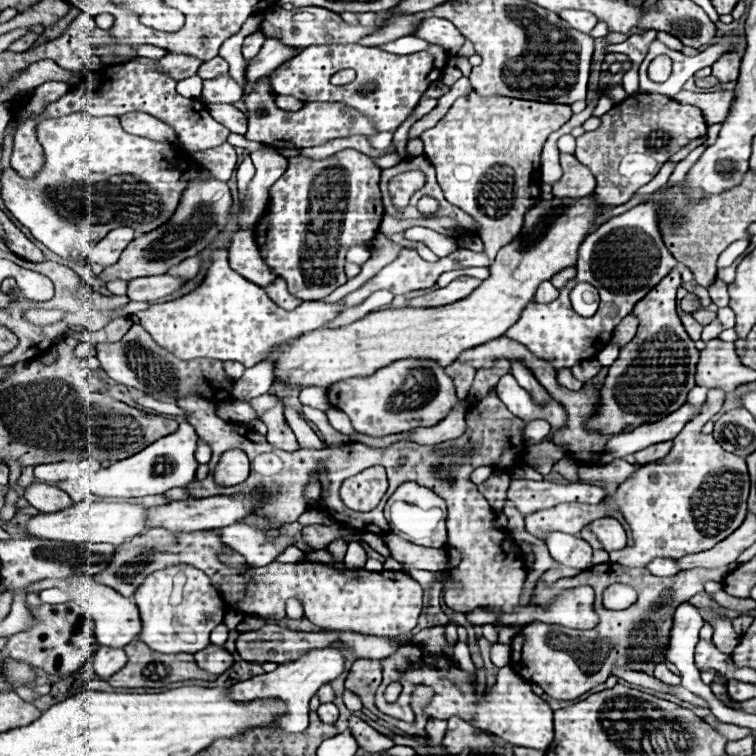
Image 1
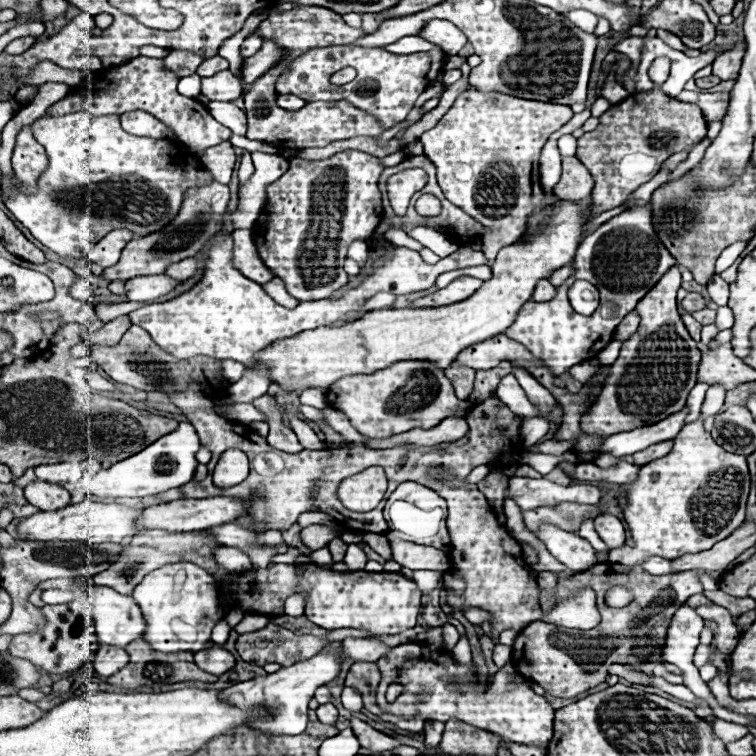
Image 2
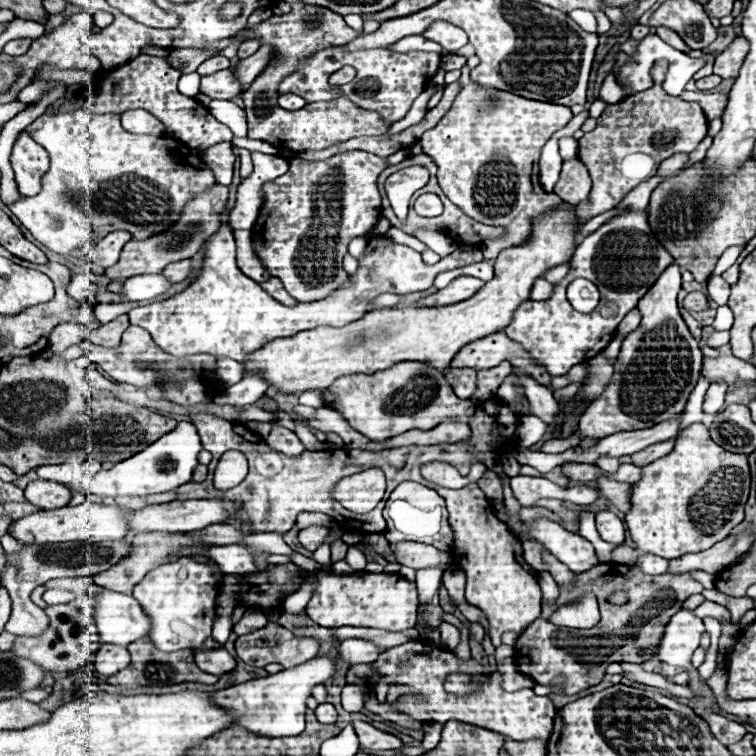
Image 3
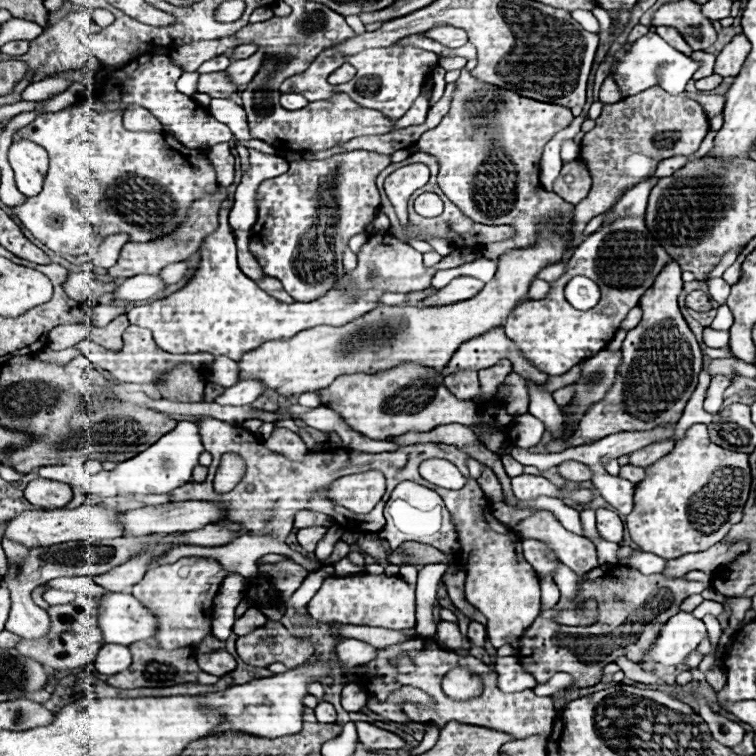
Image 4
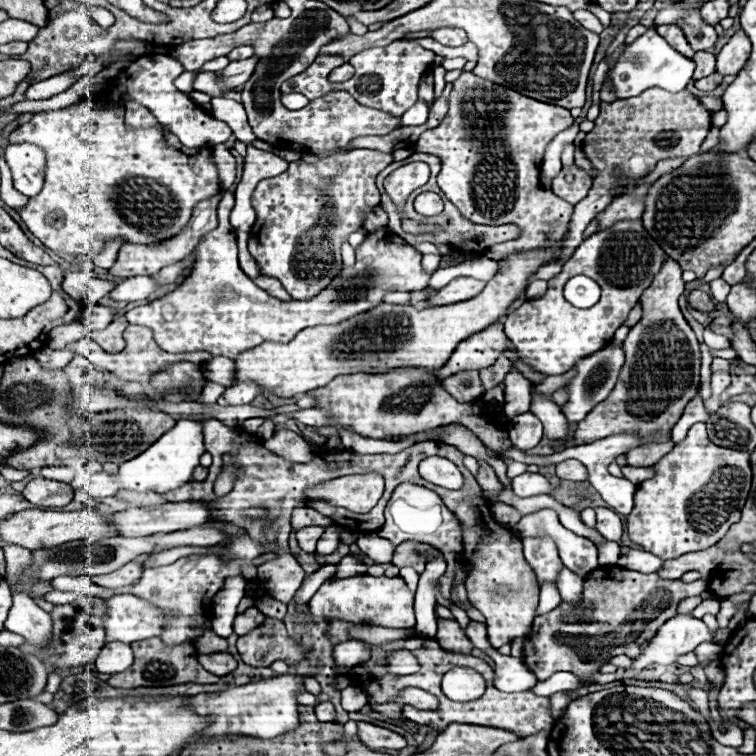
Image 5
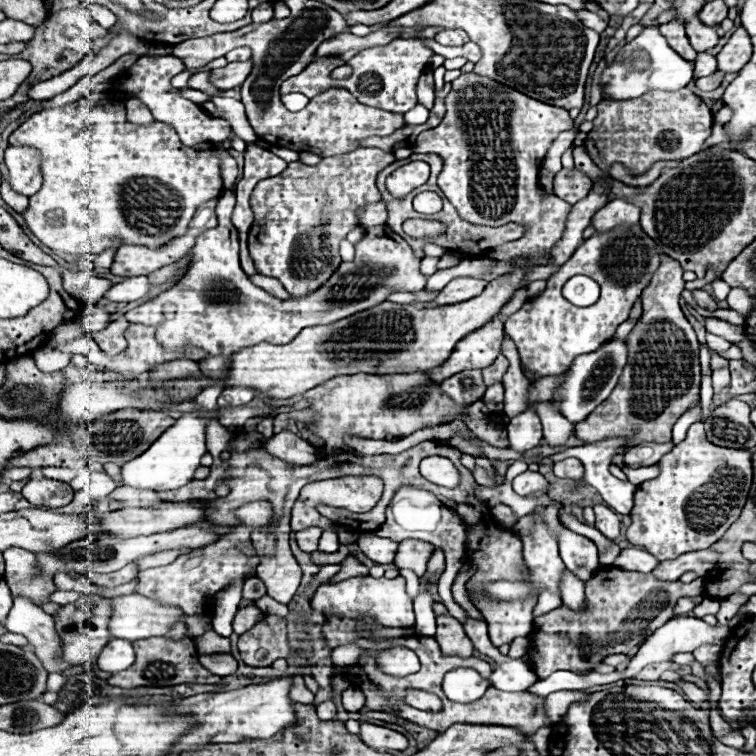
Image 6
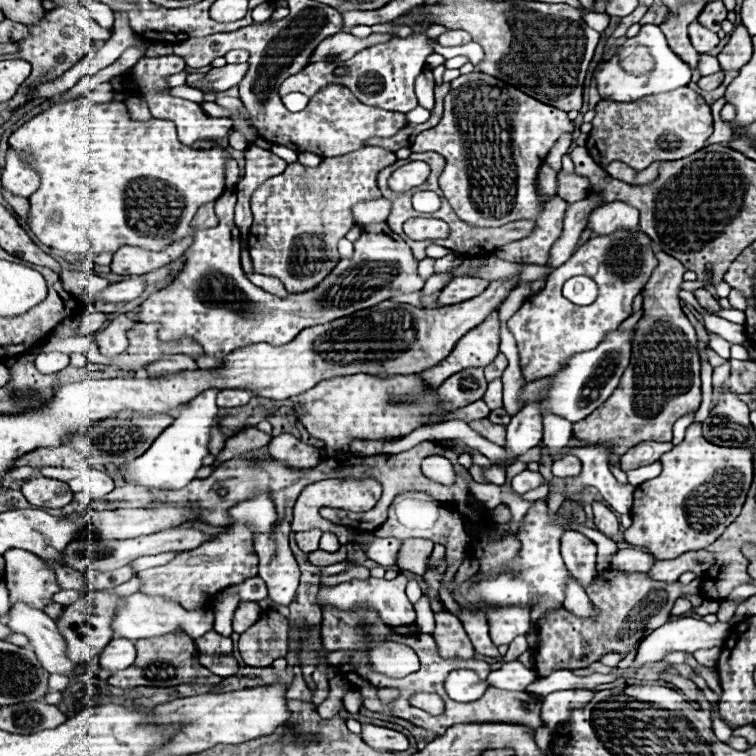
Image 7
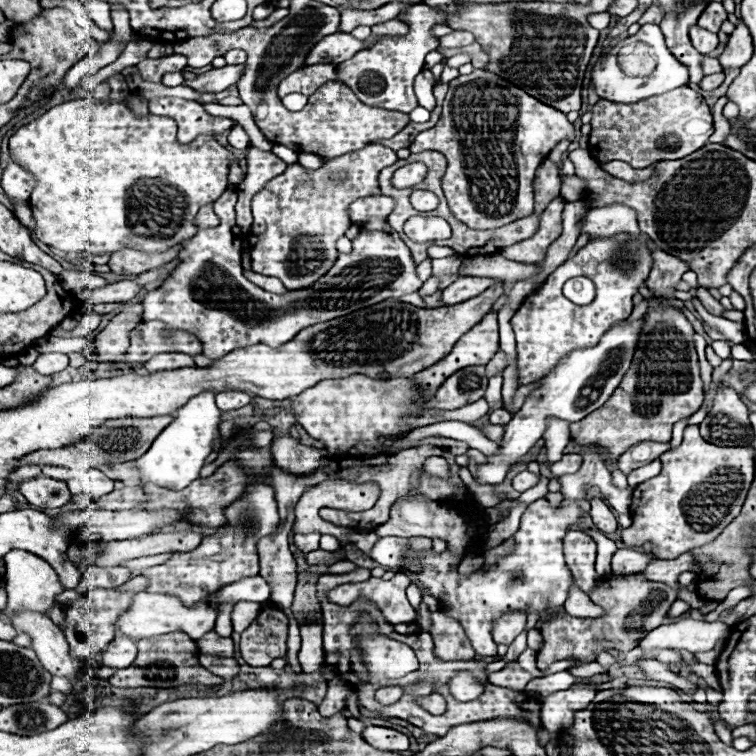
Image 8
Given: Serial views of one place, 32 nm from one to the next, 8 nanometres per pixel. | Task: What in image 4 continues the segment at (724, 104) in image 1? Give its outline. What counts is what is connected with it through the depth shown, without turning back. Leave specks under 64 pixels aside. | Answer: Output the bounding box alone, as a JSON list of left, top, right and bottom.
[688,92,724,118]

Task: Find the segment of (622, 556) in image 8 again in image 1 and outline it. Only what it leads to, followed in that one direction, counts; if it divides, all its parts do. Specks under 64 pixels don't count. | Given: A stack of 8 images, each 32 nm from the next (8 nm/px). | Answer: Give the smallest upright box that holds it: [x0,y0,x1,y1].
[646,558,680,576]

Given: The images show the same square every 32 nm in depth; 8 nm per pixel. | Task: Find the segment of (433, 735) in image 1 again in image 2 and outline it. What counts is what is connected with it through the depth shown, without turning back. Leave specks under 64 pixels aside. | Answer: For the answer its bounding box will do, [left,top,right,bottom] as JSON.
[424,720,444,748]

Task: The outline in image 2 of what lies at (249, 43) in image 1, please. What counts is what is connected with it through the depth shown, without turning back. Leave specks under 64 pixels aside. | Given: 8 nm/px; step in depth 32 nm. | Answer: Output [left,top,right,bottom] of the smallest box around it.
[240,36,262,58]

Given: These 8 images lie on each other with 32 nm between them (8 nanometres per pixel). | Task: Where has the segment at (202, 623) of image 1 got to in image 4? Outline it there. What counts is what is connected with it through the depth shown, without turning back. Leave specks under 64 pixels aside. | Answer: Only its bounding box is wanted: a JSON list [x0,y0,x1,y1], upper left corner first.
[132,556,230,650]

